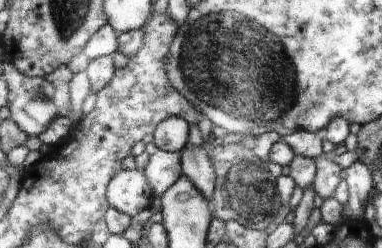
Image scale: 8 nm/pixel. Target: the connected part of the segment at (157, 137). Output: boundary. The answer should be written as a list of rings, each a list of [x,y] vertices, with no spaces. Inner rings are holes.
[[[169,117],[153,131],[151,141],[159,150],[168,152],[181,152],[187,145],[189,137],[189,124],[181,117]]]

